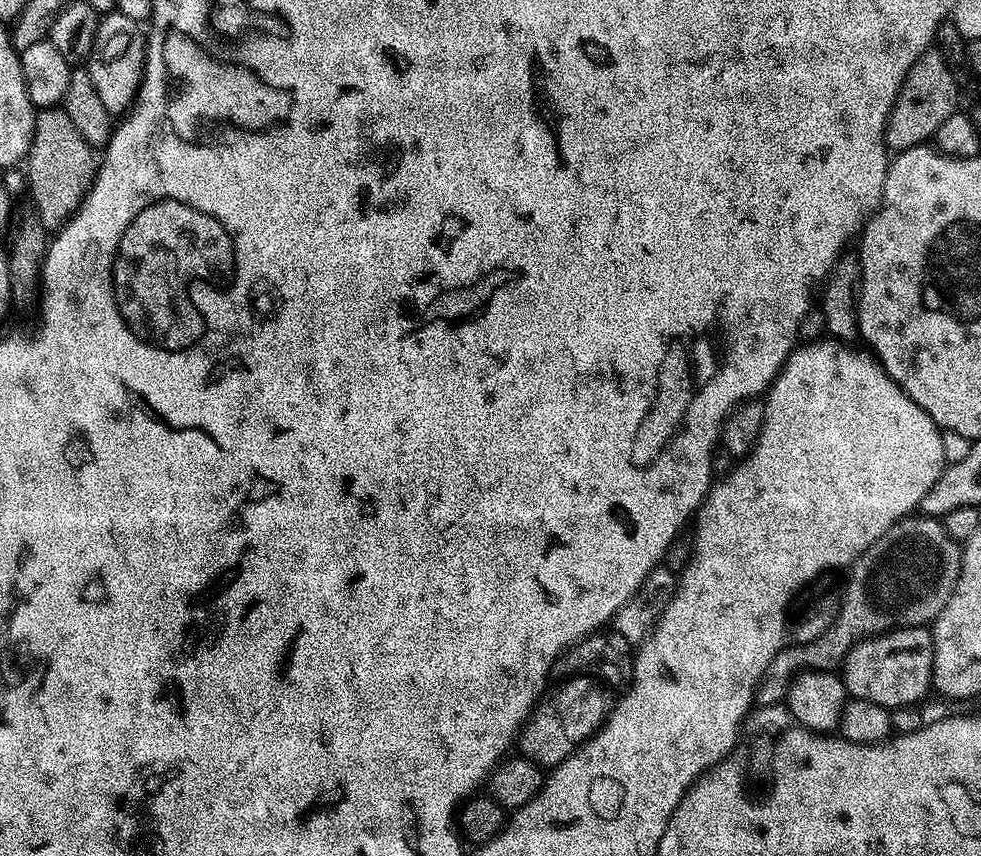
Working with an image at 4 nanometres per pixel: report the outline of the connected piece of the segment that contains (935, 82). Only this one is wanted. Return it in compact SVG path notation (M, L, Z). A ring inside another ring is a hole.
M936 46L922 53L918 62L910 66L884 131L884 142L893 153L905 152L907 148L919 144L928 144L935 137L938 126L942 126L942 122L946 122L950 114L958 111L955 75L957 76L957 73Z

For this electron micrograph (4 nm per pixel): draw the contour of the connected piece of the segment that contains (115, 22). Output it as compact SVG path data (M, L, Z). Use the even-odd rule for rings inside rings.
M106 12L100 17L100 25L94 34L92 54L86 61L86 67L94 87L98 89L98 95L110 113L127 113L140 90L146 51L146 36L142 28L140 32L140 28L137 20L126 18L126 14L121 12Z

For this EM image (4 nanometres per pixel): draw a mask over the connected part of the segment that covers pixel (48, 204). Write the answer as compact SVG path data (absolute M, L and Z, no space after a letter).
M63 107L42 108L36 112L36 125L28 147L27 164L26 192L27 195L32 195L31 207L38 214L44 228L59 229L65 220L72 219L73 214L80 209L98 167L93 148L88 145L86 138L82 138L82 134L78 134L78 129L74 122L70 122Z

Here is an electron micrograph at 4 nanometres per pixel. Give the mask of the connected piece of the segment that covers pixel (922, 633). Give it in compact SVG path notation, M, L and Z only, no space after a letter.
M927 627L894 628L867 640L858 640L844 659L842 679L849 697L878 702L878 706L897 710L918 703L928 691L933 691L933 662L932 634Z

